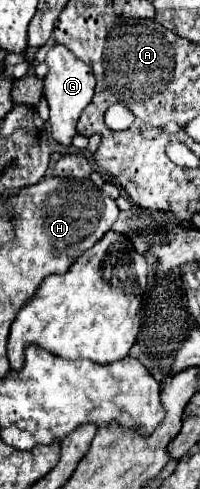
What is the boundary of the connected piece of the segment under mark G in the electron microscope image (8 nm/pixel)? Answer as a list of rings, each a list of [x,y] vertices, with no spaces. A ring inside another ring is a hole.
[[[55,42],[45,58],[45,64],[49,68],[45,80],[43,80],[43,94],[49,102],[49,110],[51,110],[51,118],[49,118],[49,126],[51,126],[51,134],[59,144],[69,146],[71,138],[75,136],[75,126],[77,120],[81,116],[81,112],[91,104],[93,98],[93,90],[95,90],[95,76],[91,72],[91,68],[79,60],[67,46]]]

